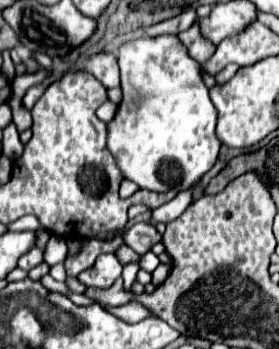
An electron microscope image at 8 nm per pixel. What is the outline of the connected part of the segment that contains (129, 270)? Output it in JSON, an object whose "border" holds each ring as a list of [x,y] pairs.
{"border":[[[126,264],[126,266],[124,266],[124,272],[122,272],[121,278],[123,279],[125,290],[131,290],[139,270],[138,264]]]}

